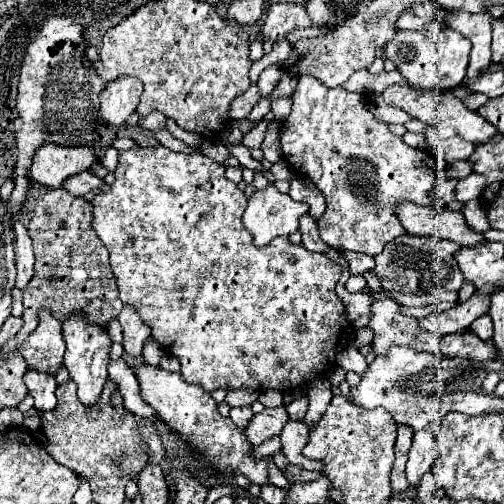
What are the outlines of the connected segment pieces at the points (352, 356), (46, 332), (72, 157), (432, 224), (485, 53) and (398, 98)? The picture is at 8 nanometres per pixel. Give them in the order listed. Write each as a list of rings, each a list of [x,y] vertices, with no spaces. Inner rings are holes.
[[[349,345],[339,357],[337,357],[337,365],[343,367],[345,371],[353,371],[357,375],[365,375],[367,373],[367,361],[365,357],[359,353],[357,347]]]
[[[49,311],[39,313],[39,327],[19,345],[19,353],[23,353],[31,369],[57,375],[59,367],[63,365],[65,341],[59,321]]]
[[[41,145],[35,153],[31,179],[49,187],[63,187],[65,179],[89,169],[95,161],[95,155],[89,147],[61,147],[61,145]]]
[[[401,203],[395,209],[401,225],[407,233],[419,237],[441,237],[457,243],[459,247],[475,247],[485,237],[475,231],[463,217],[463,213],[443,207],[421,207],[415,203]]]
[[[451,11],[447,23],[451,29],[463,33],[473,43],[465,77],[465,85],[471,85],[485,75],[483,67],[491,65],[491,15]]]
[[[391,85],[383,91],[383,101],[387,105],[393,105],[393,107],[401,107],[405,111],[409,111],[413,117],[417,117],[419,121],[423,123],[429,123],[429,125],[449,125],[457,131],[457,135],[461,135],[465,141],[477,145],[477,143],[491,143],[497,139],[499,131],[495,131],[495,127],[491,127],[491,123],[487,123],[487,119],[483,119],[479,113],[475,111],[469,111],[457,97],[449,95],[449,93],[441,93],[441,91],[413,91],[409,89],[407,85]]]

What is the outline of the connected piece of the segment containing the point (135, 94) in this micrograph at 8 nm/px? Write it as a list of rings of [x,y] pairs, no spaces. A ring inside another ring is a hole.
[[[121,77],[107,83],[101,93],[101,117],[115,127],[123,127],[127,119],[135,113],[141,93],[143,85],[135,77]]]

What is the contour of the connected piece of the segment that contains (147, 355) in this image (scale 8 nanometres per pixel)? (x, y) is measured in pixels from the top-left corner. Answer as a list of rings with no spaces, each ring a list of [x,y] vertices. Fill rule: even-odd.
[[[150,336],[143,348],[144,360],[150,365],[160,367],[160,360],[164,354],[165,350]]]

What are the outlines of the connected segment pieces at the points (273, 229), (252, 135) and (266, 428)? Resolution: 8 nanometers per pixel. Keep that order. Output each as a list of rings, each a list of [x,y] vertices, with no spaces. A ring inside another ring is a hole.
[[[269,185],[265,191],[255,191],[251,195],[249,205],[245,207],[245,213],[243,213],[243,225],[251,231],[253,243],[263,247],[275,237],[287,237],[295,233],[299,229],[299,217],[305,215],[307,211],[309,211],[307,203],[299,203],[285,193],[279,193],[273,185]]]
[[[265,119],[260,120],[254,128],[247,133],[243,138],[243,144],[249,149],[261,148],[264,140],[265,132],[268,126],[268,122]],[[249,141],[249,143],[247,143]]]
[[[277,407],[277,409],[265,409],[263,413],[257,413],[251,417],[249,425],[247,425],[247,437],[253,445],[263,443],[265,439],[279,435],[283,425],[289,421],[285,407]]]

